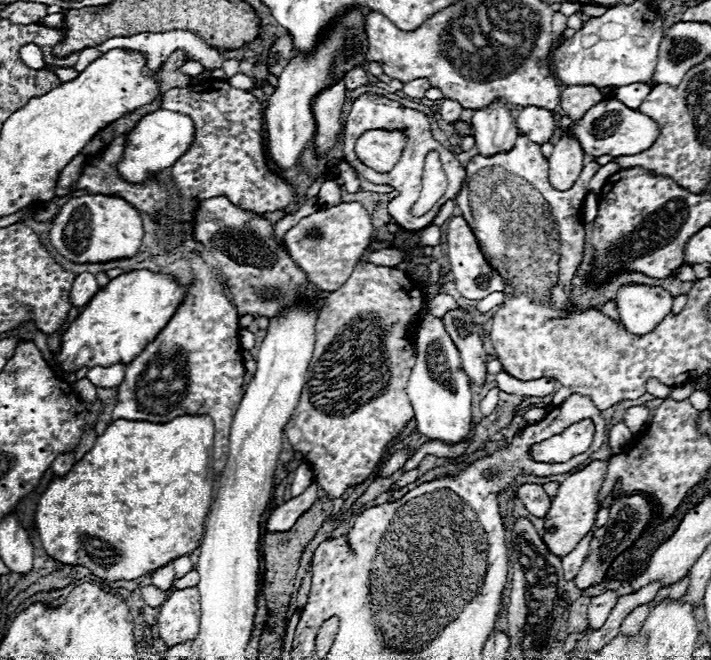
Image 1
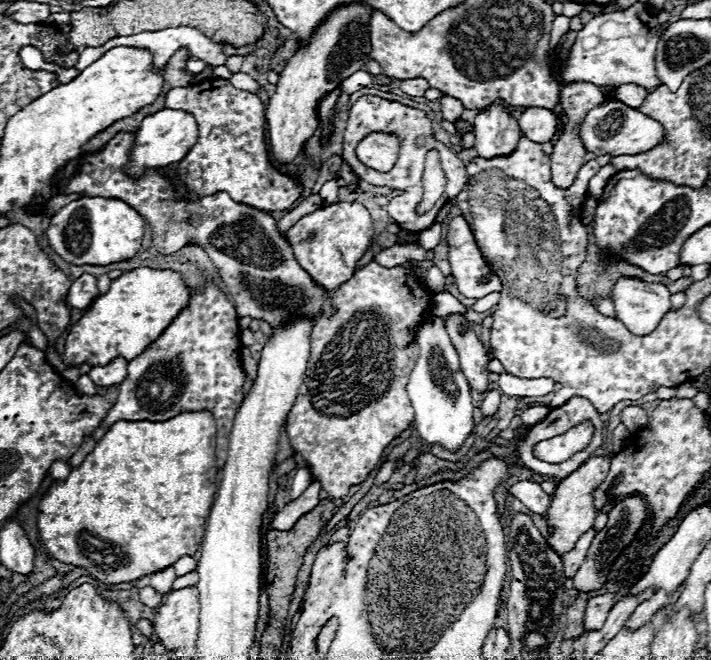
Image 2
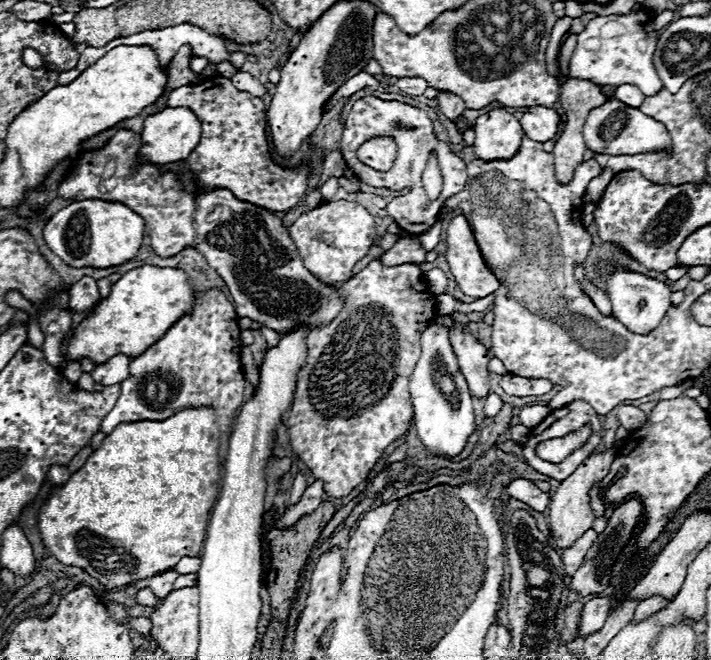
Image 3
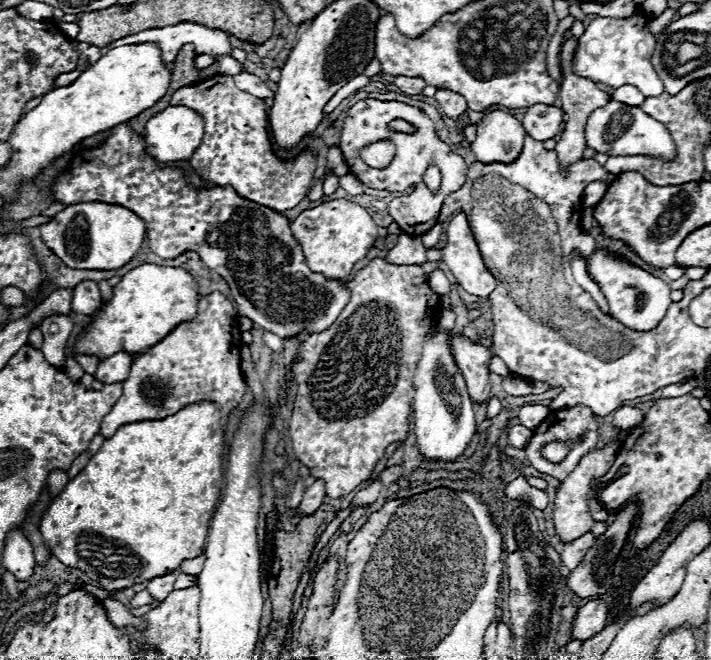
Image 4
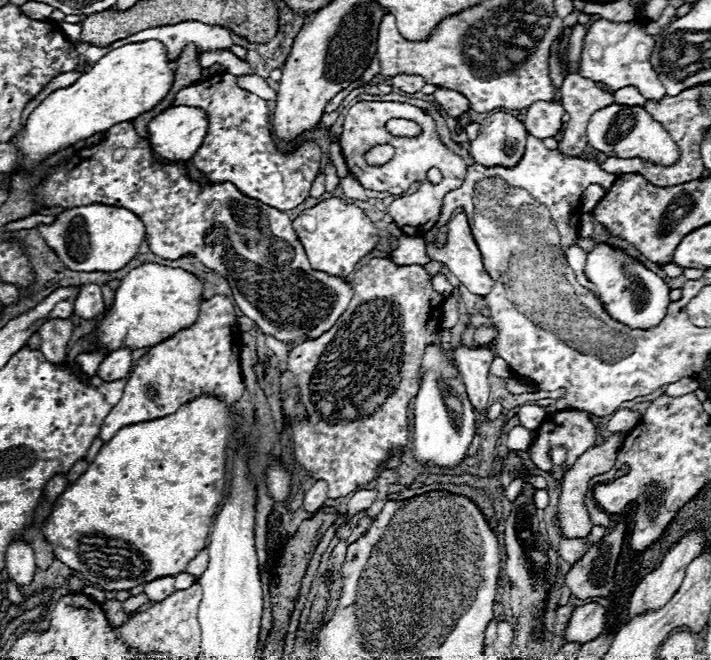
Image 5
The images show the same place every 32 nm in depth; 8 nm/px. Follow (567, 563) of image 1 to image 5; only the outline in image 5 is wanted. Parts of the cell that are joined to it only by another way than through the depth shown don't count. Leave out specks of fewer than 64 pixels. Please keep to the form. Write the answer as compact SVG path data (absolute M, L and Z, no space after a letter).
M558 536L558 554L572 566L576 564L576 560L582 558L582 554L586 552L584 544L580 538L566 538L566 536Z

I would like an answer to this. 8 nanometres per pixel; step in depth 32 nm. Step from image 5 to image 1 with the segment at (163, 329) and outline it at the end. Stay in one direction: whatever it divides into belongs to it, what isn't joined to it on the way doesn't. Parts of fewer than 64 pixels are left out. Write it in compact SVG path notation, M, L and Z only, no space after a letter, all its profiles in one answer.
M144 268L112 278L62 334L62 348L56 352L60 366L68 372L82 366L116 364L116 360L124 360L124 364L132 362L170 322L184 298L186 290L170 274Z

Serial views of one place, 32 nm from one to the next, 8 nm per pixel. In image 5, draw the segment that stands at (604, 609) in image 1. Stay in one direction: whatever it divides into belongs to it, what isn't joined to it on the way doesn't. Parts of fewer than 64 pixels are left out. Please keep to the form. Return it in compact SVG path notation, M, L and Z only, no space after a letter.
M596 602L574 608L568 620L568 626L564 630L566 644L572 644L572 642L586 644L594 640L604 630L604 622L606 622L606 610Z

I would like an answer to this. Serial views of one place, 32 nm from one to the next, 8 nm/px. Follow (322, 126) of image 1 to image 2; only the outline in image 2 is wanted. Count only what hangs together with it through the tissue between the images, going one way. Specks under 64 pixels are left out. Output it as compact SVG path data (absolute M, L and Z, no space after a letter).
M340 88L332 90L332 92L320 102L320 108L318 108L320 120L326 120L326 118L332 114L332 110L334 110L334 106L336 106L336 102L338 102L338 96L340 96Z

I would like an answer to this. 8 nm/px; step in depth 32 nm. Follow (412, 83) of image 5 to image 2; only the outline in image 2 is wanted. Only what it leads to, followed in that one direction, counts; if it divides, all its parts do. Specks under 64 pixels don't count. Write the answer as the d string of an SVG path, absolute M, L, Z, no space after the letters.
M412 78L412 80L400 80L400 90L408 96L424 96L428 90L428 82L424 78Z

